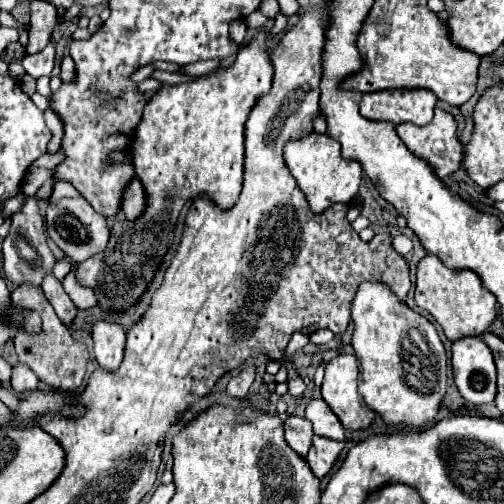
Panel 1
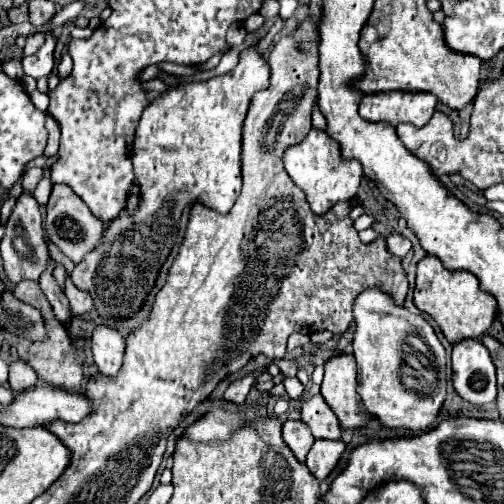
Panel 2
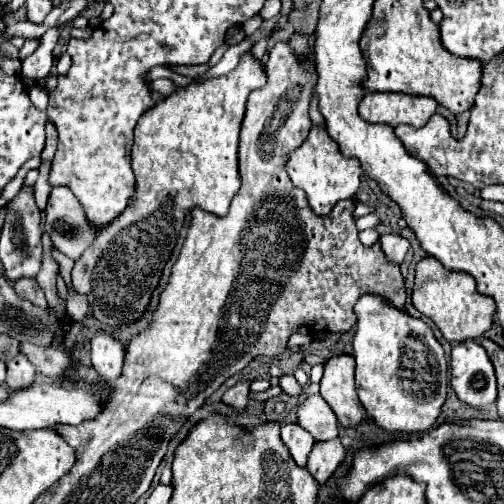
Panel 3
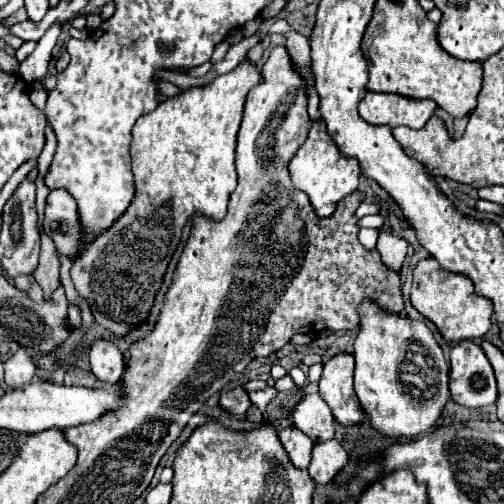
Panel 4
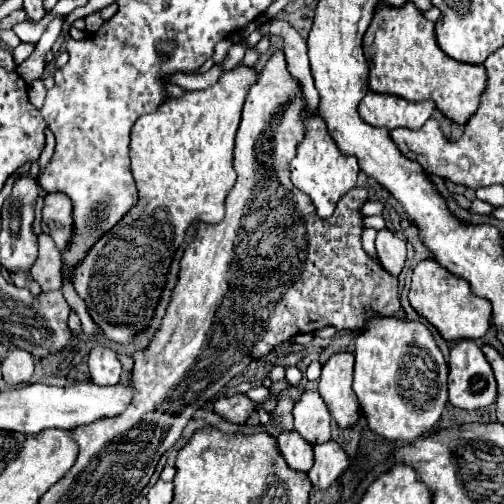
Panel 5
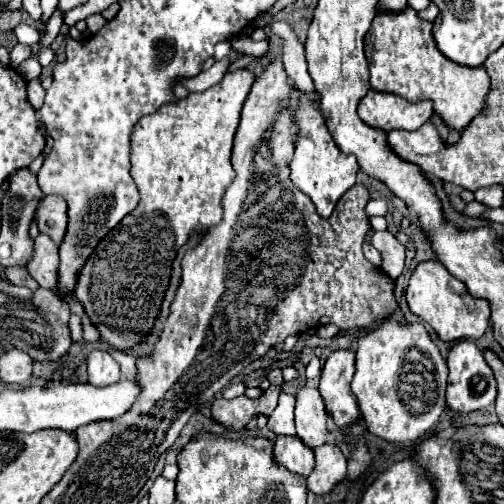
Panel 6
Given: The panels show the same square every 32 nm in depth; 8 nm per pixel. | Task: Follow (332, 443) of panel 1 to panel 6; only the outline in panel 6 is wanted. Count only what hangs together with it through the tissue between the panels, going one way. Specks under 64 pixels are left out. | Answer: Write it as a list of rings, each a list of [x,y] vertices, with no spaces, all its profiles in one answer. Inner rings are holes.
[[[324,444],[324,446],[316,448],[314,454],[316,454],[316,466],[314,466],[312,474],[308,476],[306,484],[308,484],[310,492],[314,492],[316,496],[322,496],[322,494],[332,492],[334,486],[340,484],[340,480],[344,480],[346,458],[332,444]]]

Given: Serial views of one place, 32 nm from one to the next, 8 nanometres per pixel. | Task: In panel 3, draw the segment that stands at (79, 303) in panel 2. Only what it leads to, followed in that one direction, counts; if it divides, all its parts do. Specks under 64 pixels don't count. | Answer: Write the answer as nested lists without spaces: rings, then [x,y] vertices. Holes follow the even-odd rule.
[[[72,292],[68,294],[68,318],[70,322],[82,322],[84,320],[84,314],[90,310],[90,304],[86,300],[86,296],[78,294],[78,292]]]

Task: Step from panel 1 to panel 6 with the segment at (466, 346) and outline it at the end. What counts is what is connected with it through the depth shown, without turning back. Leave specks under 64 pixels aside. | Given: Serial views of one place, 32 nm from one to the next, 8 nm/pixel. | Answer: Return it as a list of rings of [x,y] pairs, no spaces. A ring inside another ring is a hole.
[[[460,340],[450,348],[450,354],[446,358],[448,364],[448,390],[446,390],[446,408],[452,412],[474,412],[490,406],[496,398],[496,380],[486,364],[482,350],[472,340]]]

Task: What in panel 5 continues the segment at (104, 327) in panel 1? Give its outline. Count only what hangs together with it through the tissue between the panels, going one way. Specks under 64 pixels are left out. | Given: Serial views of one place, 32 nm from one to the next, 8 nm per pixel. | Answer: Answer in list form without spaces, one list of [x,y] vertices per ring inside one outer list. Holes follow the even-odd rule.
[[[96,346],[88,354],[88,370],[90,370],[90,380],[98,386],[108,386],[116,384],[122,376],[122,366],[114,354],[114,350]]]

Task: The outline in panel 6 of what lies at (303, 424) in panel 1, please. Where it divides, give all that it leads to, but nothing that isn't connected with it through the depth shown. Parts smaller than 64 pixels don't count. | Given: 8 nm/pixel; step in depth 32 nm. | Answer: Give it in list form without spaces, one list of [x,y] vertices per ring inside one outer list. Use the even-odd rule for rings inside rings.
[[[278,436],[274,442],[274,458],[276,458],[276,464],[304,478],[310,476],[314,466],[312,450],[304,448],[298,436]]]

